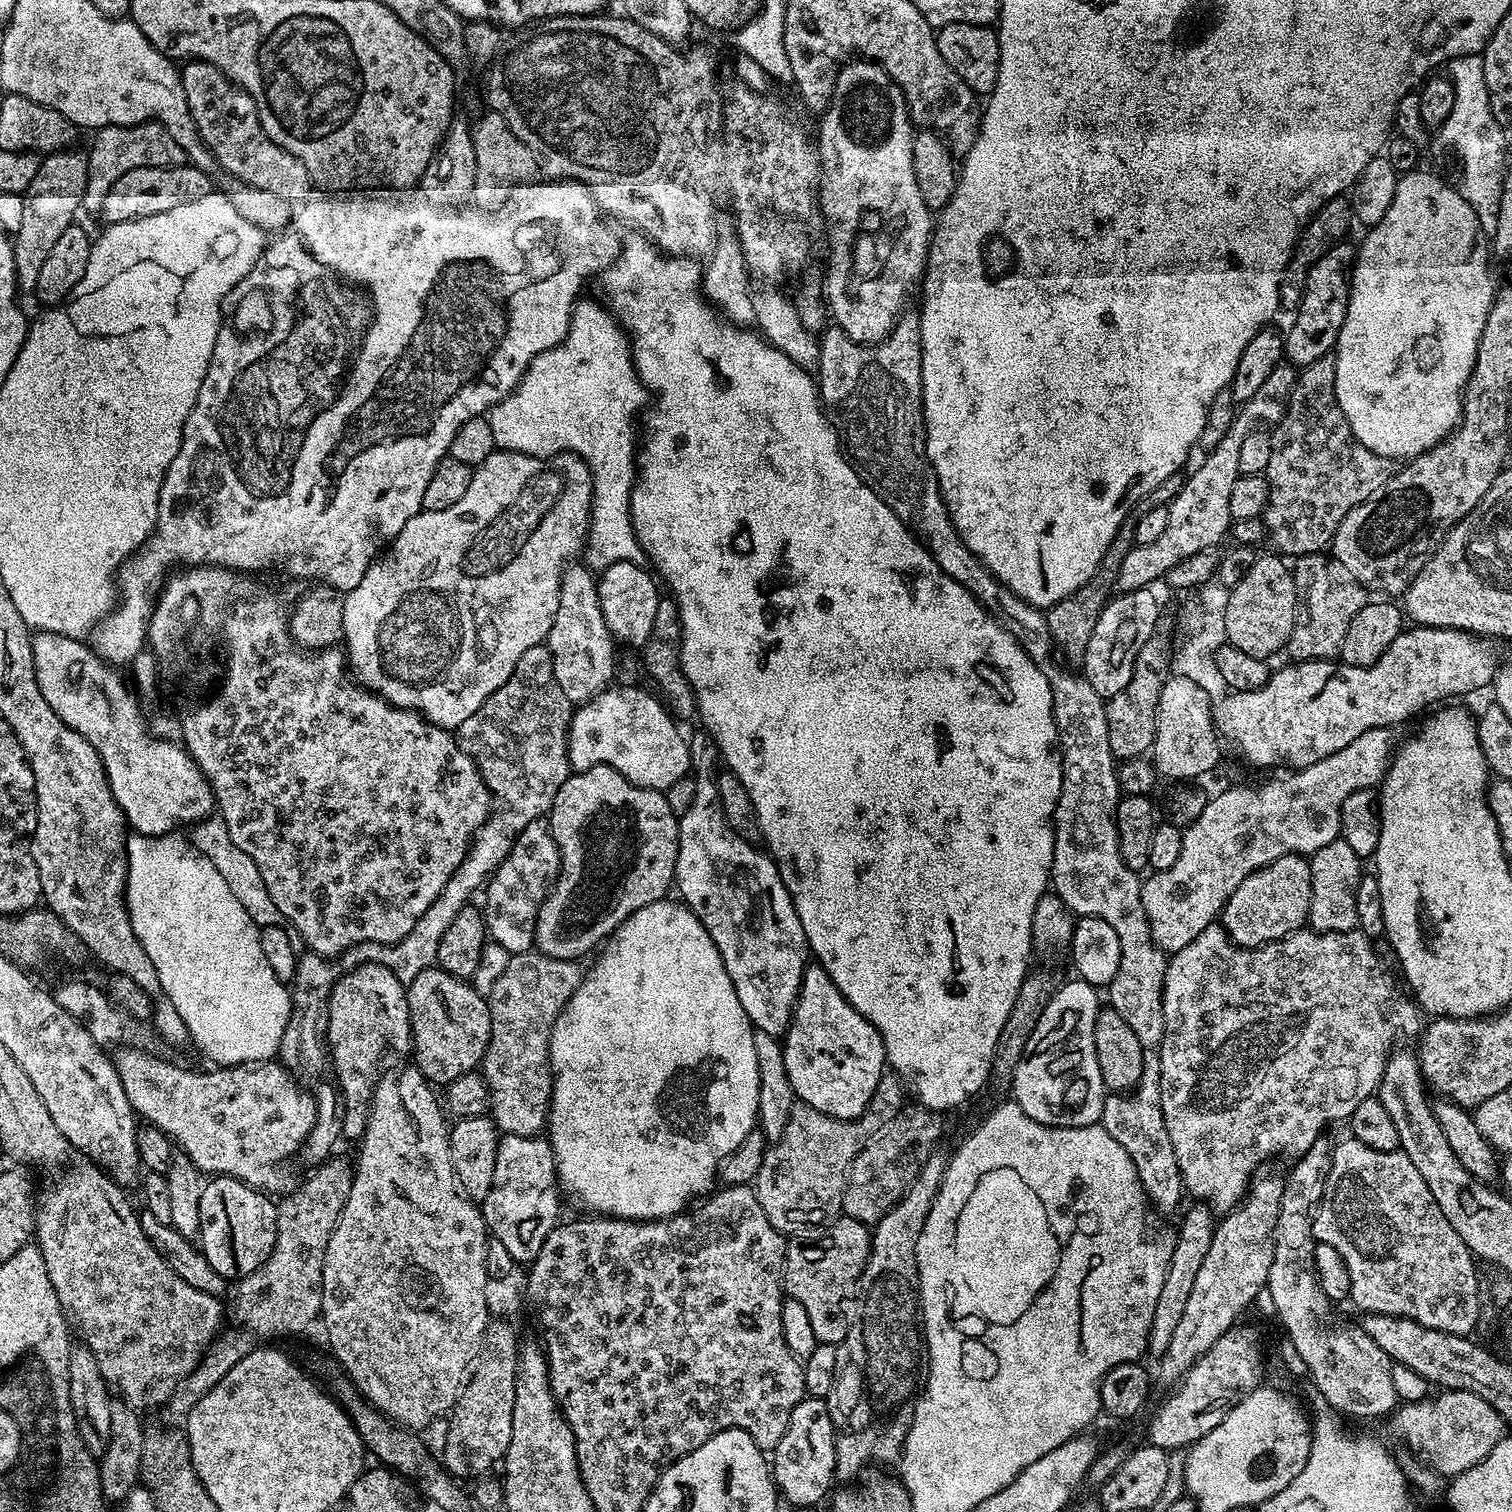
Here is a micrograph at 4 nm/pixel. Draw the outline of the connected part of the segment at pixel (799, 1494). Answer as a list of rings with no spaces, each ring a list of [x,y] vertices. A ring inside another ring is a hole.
[[[806,1398],[794,1406],[786,1434],[771,1453],[770,1467],[779,1495],[792,1505],[816,1504],[831,1490],[836,1476],[836,1428],[823,1399]]]

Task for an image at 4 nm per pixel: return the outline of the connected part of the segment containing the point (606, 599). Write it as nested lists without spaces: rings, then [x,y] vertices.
[[[614,563],[599,575],[597,581],[600,609],[603,610],[608,632],[619,643],[622,641],[636,648],[642,648],[650,636],[655,611],[658,610],[658,602],[662,598],[655,577],[652,578],[643,568],[644,566],[640,564]]]

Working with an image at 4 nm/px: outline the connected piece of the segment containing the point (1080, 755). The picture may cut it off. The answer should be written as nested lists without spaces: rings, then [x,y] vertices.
[[[908,430],[904,436],[904,444],[890,446],[890,450],[876,450],[876,456],[862,456],[850,458],[851,463],[859,474],[860,479],[894,510],[894,514],[902,523],[912,531],[912,535],[924,545],[924,549],[938,562],[938,566],[954,582],[964,587],[975,600],[983,606],[996,621],[1006,629],[1013,638],[1026,650],[1026,654],[1042,670],[1046,682],[1050,686],[1052,695],[1052,713],[1056,723],[1056,738],[1060,746],[1060,765],[1062,766],[1062,786],[1056,809],[1052,815],[1052,841],[1054,854],[1052,855],[1051,887],[1069,911],[1077,917],[1093,916],[1102,918],[1111,928],[1118,933],[1118,946],[1122,949],[1122,962],[1118,962],[1118,974],[1114,974],[1112,983],[1107,985],[1107,1003],[1122,1016],[1123,1021],[1130,1026],[1141,1042],[1142,1062],[1144,1069],[1141,1078],[1131,1094],[1123,1098],[1105,1099],[1104,1109],[1100,1115],[1104,1128],[1130,1154],[1134,1166],[1138,1170],[1138,1178],[1144,1186],[1144,1195],[1153,1205],[1156,1204],[1162,1211],[1168,1212],[1180,1204],[1180,1196],[1185,1195],[1184,1179],[1178,1170],[1178,1158],[1174,1158],[1174,1146],[1170,1146],[1170,1134],[1166,1134],[1166,1122],[1162,1118],[1160,1105],[1160,1040],[1164,1037],[1164,1019],[1162,1018],[1162,994],[1164,993],[1164,971],[1168,968],[1166,954],[1154,942],[1150,934],[1150,924],[1146,918],[1146,910],[1142,910],[1142,896],[1140,894],[1141,877],[1126,862],[1122,862],[1122,854],[1118,854],[1118,830],[1116,829],[1116,804],[1119,802],[1122,791],[1117,776],[1118,764],[1110,750],[1110,740],[1106,730],[1106,700],[1090,686],[1083,675],[1077,674],[1071,667],[1062,666],[1059,659],[1052,660],[1054,645],[1047,629],[1045,613],[1033,604],[1028,604],[1021,596],[1015,596],[1005,584],[1001,584],[985,564],[969,550],[962,542],[958,530],[953,526],[948,508],[944,504],[944,495],[940,492],[940,483],[936,471],[928,461],[926,450],[926,434],[924,430]]]

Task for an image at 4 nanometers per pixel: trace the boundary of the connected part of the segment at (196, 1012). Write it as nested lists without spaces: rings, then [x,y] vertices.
[[[132,834],[127,837],[128,849],[128,882],[126,885],[126,903],[128,905],[128,917],[132,923],[132,930],[142,950],[146,952],[150,962],[154,964],[154,970],[158,972],[158,982],[162,986],[164,995],[174,1002],[174,1010],[182,1014],[182,1022],[186,1022],[188,1034],[193,1045],[197,1044],[216,1066],[252,1066],[257,1062],[268,1062],[277,1055],[280,1047],[280,1039],[286,1030],[286,1022],[290,1018],[291,998],[285,981],[280,980],[270,970],[266,962],[266,954],[262,954],[262,942],[260,941],[260,928],[251,920],[250,915],[242,908],[242,905],[230,892],[226,881],[218,874],[212,862],[192,847],[187,839],[180,834],[166,836],[141,836]]]

